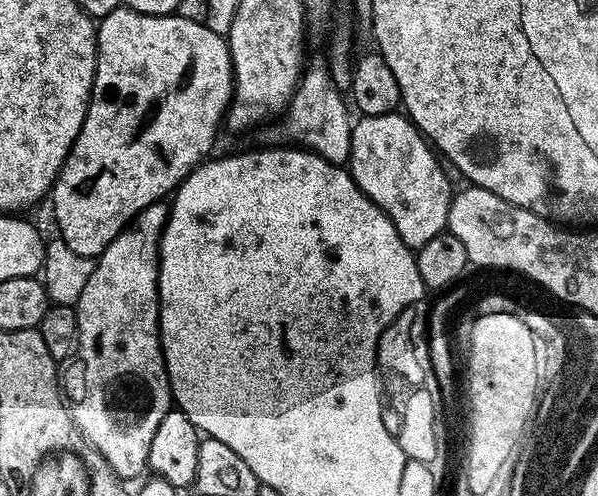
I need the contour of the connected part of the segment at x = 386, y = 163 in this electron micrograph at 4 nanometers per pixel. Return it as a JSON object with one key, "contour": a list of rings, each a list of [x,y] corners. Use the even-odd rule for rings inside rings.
{"contour":[[[394,111],[370,117],[358,116],[353,121],[351,155],[347,168],[353,174],[357,186],[388,215],[391,223],[395,223],[399,239],[403,239],[403,243],[407,243],[409,249],[422,249],[424,245],[431,243],[431,239],[435,239],[435,235],[446,232],[454,186],[449,186],[449,177],[445,174],[446,166],[439,160],[432,144],[404,112]]]}

